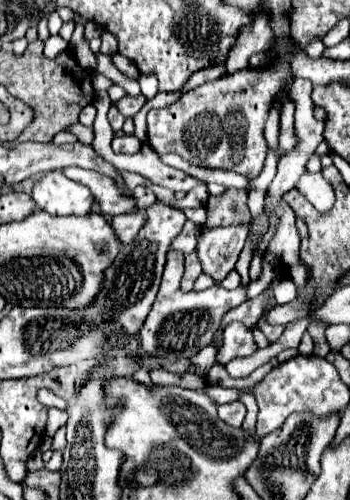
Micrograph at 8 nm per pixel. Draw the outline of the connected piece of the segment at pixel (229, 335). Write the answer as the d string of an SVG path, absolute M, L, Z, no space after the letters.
M234 321L224 331L224 345L218 355L232 355L230 359L234 359L240 355L252 355L252 353L256 353L256 349L258 347L252 339L252 331L246 329L242 323Z

